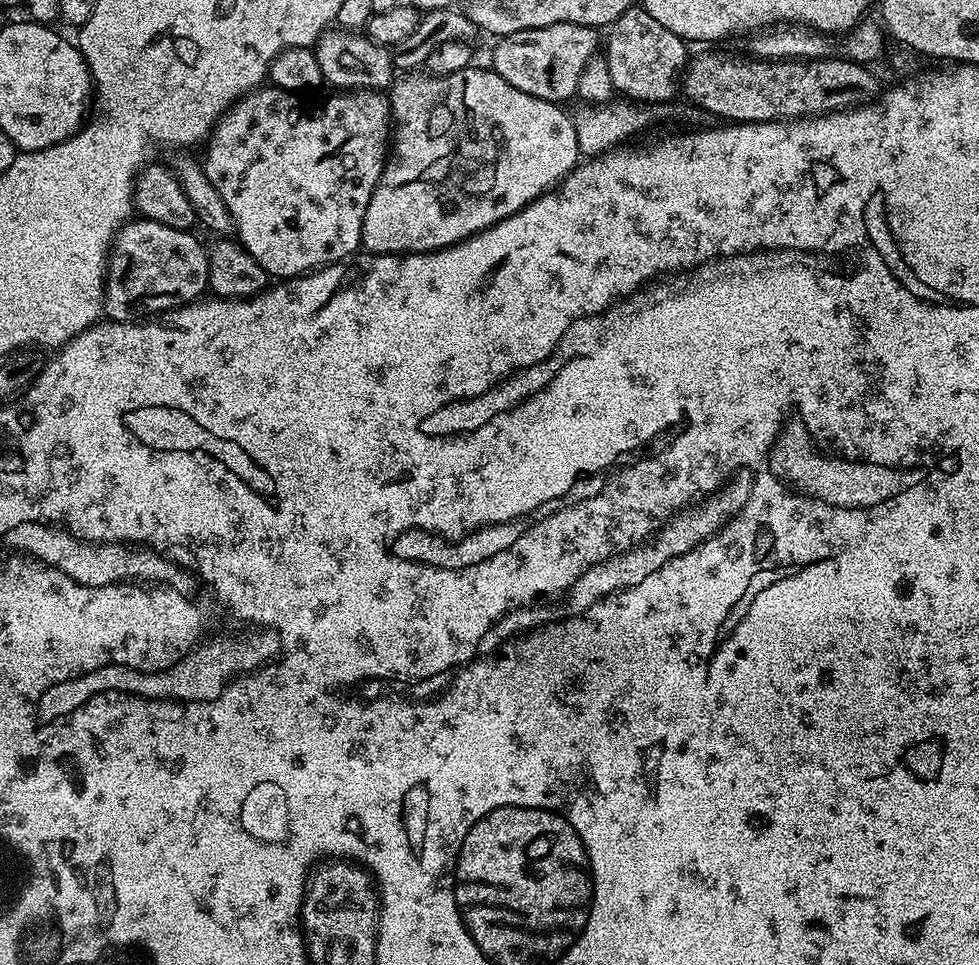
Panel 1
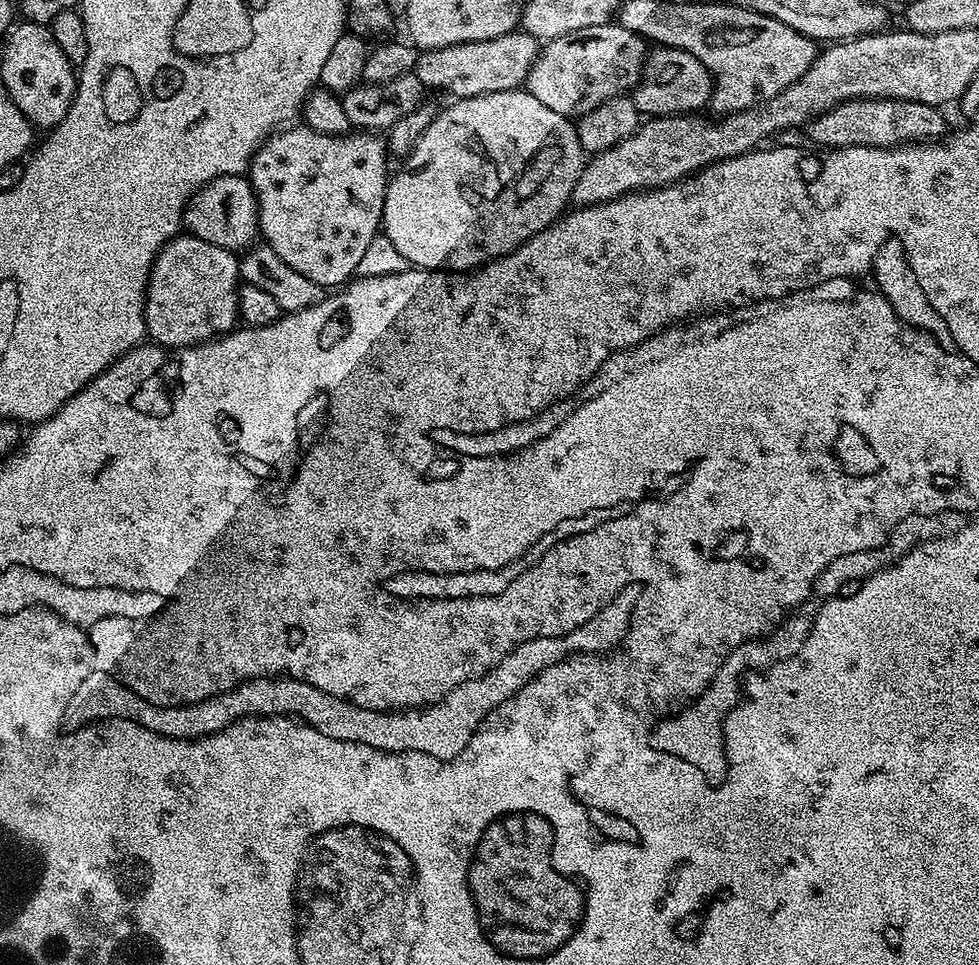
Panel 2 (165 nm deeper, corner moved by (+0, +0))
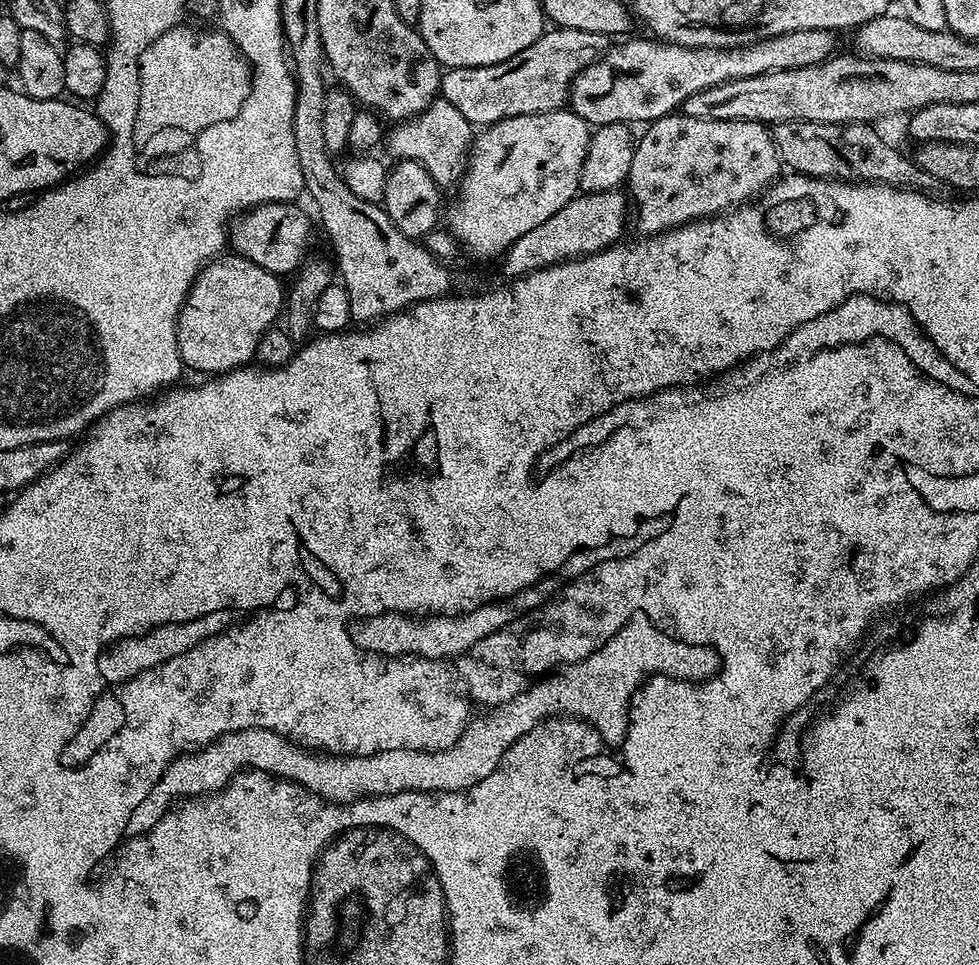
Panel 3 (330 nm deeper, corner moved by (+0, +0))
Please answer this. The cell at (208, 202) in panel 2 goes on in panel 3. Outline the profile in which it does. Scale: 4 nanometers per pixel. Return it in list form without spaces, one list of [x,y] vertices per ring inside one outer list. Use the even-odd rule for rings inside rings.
[[[296,202],[260,204],[257,208],[241,212],[230,224],[231,251],[270,270],[270,274],[281,278],[287,278],[288,275],[291,277],[309,259],[308,247],[312,244],[312,224],[314,228],[313,217],[311,215],[308,217],[298,205]]]

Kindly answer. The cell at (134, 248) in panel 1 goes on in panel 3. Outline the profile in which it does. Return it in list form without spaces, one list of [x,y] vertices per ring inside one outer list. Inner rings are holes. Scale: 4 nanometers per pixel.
[[[221,254],[215,260],[211,260],[192,283],[192,289],[188,291],[188,297],[178,314],[178,350],[185,369],[208,372],[204,374],[219,374],[251,365],[262,334],[266,334],[266,330],[273,327],[279,321],[276,319],[279,316],[281,319],[285,311],[286,288],[280,284],[283,284],[281,277],[270,274],[270,270],[241,256]]]

